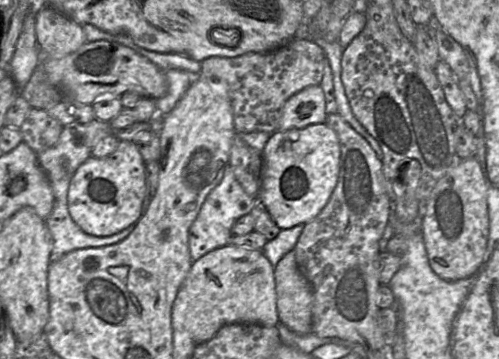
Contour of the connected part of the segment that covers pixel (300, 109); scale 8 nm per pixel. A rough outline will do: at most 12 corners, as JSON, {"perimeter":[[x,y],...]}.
{"perimeter":[[312,85],[285,102],[278,131],[325,123],[324,92]]}

